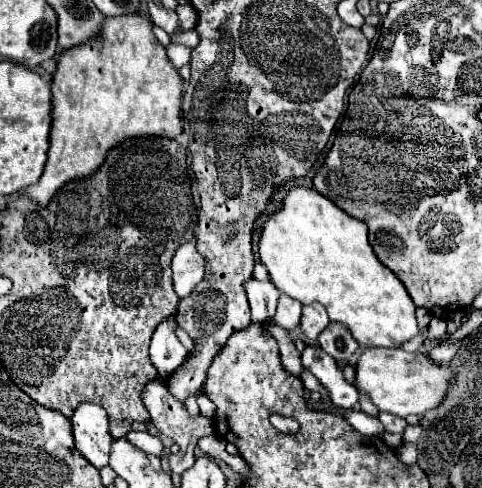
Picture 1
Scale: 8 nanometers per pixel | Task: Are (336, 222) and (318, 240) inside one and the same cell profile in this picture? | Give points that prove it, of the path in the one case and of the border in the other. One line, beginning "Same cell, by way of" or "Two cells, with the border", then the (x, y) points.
Same cell, by way of (324, 231)

